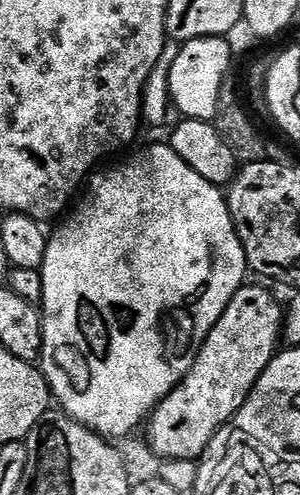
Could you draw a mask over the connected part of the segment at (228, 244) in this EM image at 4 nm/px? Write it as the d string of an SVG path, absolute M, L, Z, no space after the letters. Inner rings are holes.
M170 143L155 144L148 152L139 152L136 156L129 157L124 164L109 169L108 172L98 172L96 171L90 177L82 193L83 201L81 201L82 196L78 201L79 209L75 213L72 211L62 221L64 224L56 230L55 236L53 232L47 241L45 262L41 269L43 273L41 369L51 388L51 395L62 411L72 416L77 423L92 428L100 436L119 442L122 436L127 436L138 428L140 431L155 407L183 381L185 374L189 374L201 346L207 340L209 330L217 326L221 314L225 314L237 290L244 287L243 275L248 275L249 269L247 255L237 238L235 223L227 209L224 189L218 184L210 184L208 180L201 178L201 174L197 174L197 170L193 170L193 166L189 166L189 162L181 158L181 154L171 149ZM83 360L87 363L87 372L91 376L83 376Z

